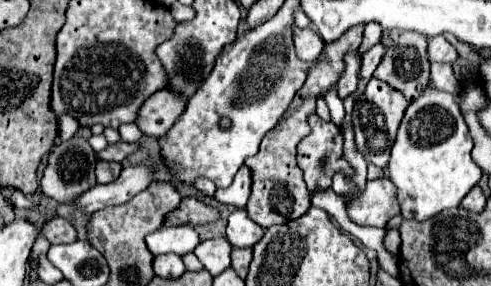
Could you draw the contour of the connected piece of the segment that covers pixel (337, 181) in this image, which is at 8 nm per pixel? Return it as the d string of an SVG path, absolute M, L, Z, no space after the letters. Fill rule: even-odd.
M337 171L337 173L335 173L335 177L333 177L333 189L335 189L335 193L339 193L339 195L347 195L347 193L353 189L353 185L347 185L347 183L345 183L343 171Z

